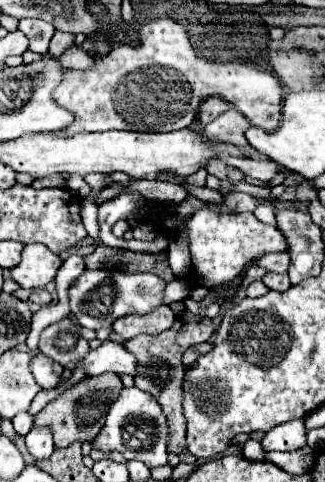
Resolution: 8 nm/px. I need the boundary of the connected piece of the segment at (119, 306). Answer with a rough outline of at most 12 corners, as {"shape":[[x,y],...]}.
{"shape":[[86,270],[70,288],[80,326],[110,328],[164,304],[150,272]]}

